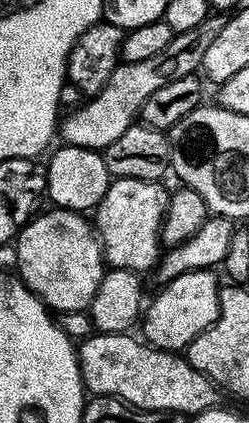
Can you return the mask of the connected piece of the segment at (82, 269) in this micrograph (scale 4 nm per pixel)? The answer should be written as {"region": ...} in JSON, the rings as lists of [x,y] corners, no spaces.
{"region":[[[50,207],[47,213],[39,212],[30,218],[16,238],[18,245],[17,276],[21,277],[31,291],[41,299],[47,309],[55,314],[66,312],[80,312],[89,310],[92,295],[96,295],[96,287],[100,287],[100,279],[104,272],[104,254],[102,243],[91,222],[86,221],[81,212],[72,209]]]}

